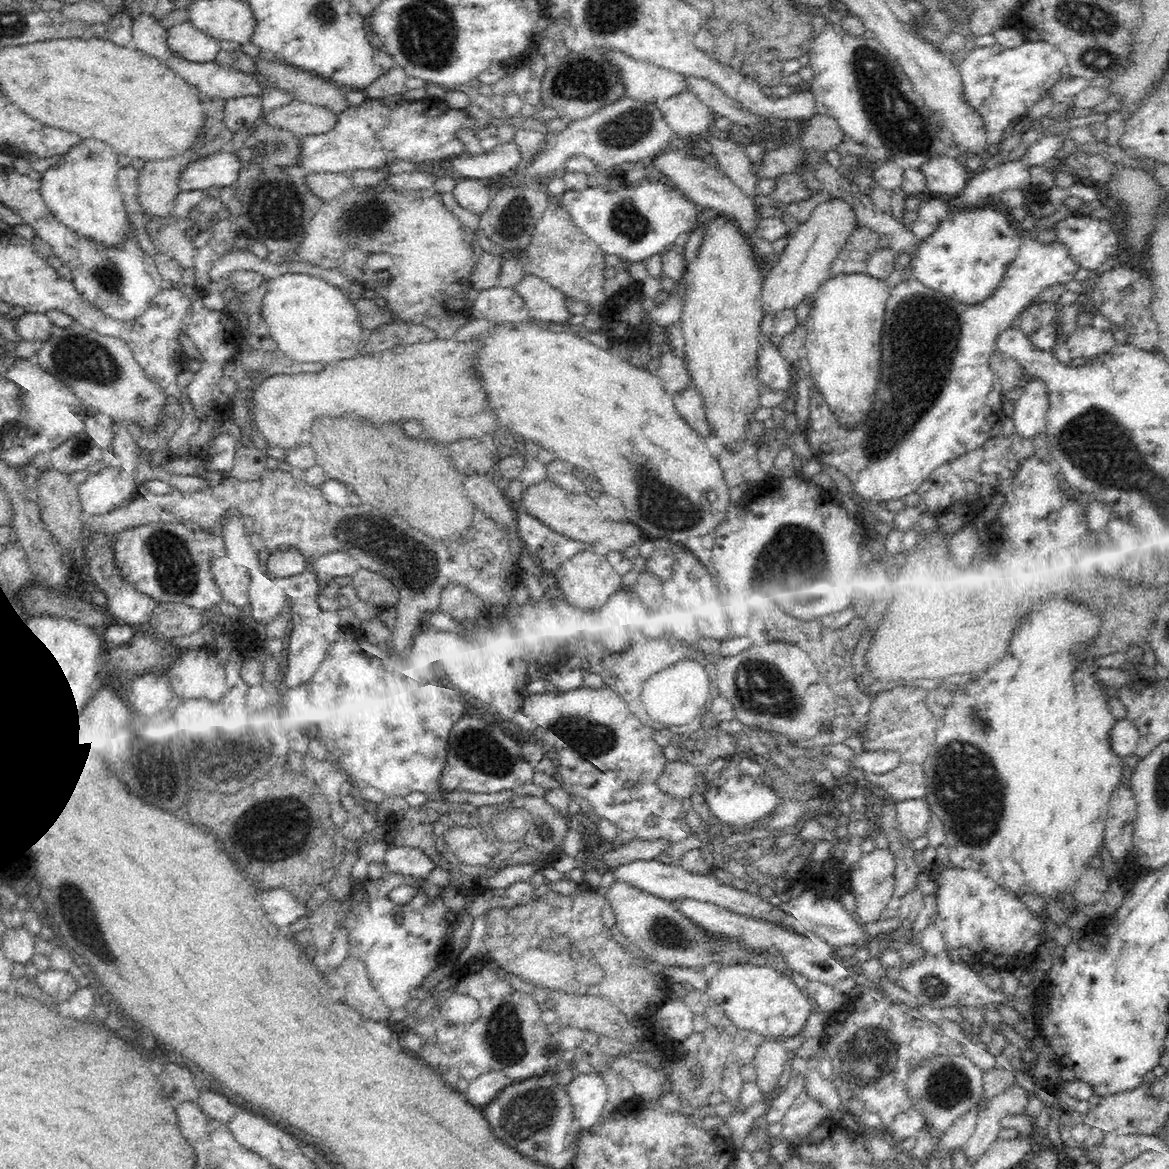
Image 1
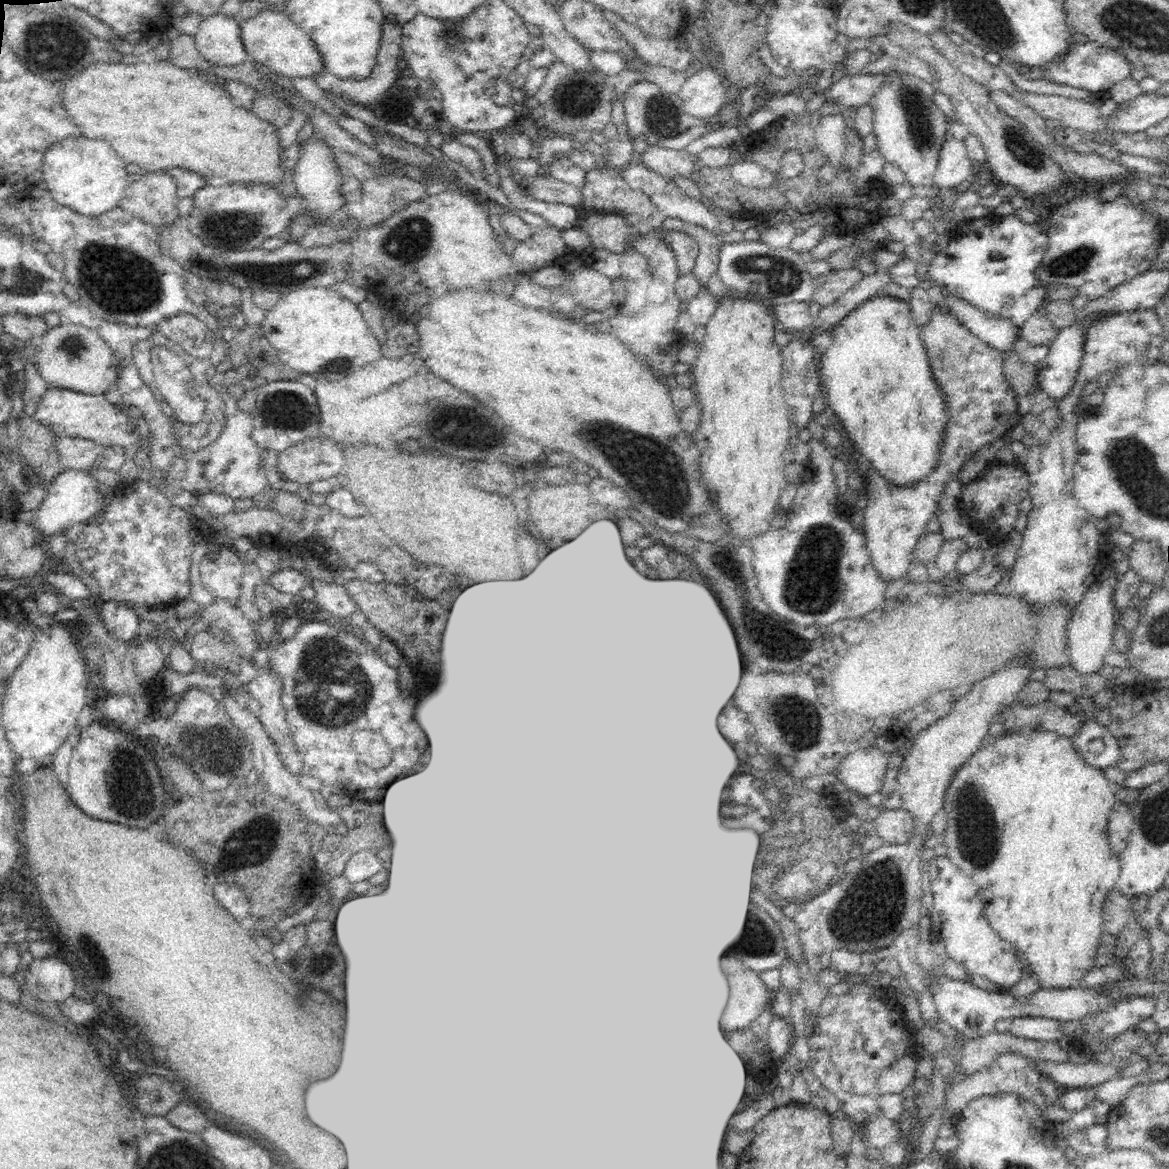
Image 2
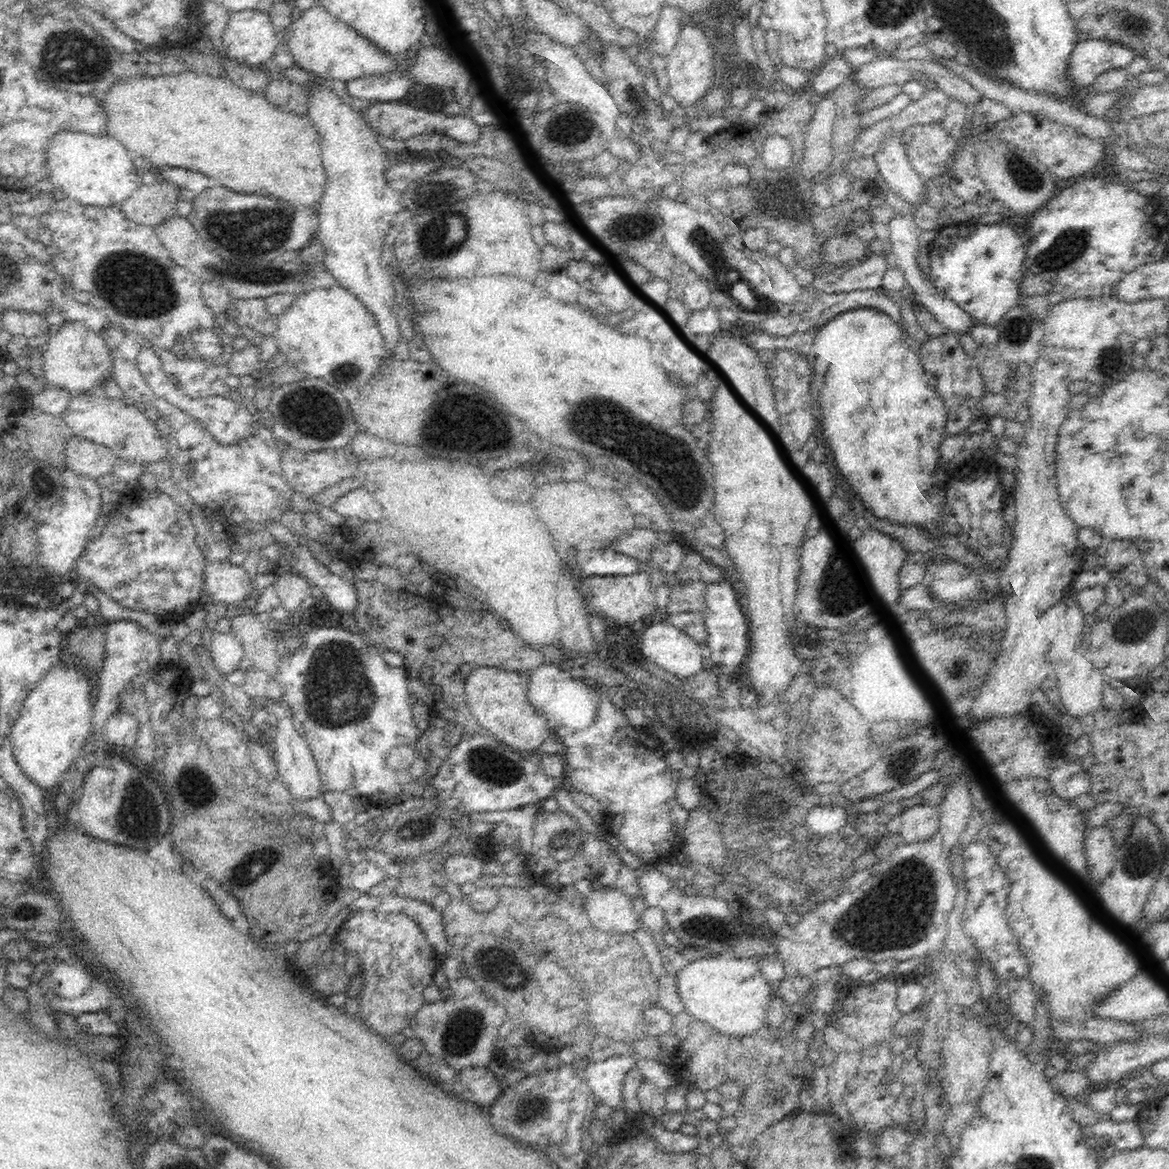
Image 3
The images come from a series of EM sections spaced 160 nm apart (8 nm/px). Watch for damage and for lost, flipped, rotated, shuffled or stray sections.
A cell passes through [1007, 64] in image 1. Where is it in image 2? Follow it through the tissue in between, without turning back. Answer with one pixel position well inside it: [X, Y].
[1093, 66]

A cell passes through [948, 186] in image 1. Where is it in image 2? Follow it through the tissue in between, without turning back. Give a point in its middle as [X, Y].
[955, 169]

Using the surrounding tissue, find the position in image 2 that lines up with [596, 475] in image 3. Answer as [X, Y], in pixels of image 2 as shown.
[576, 474]

